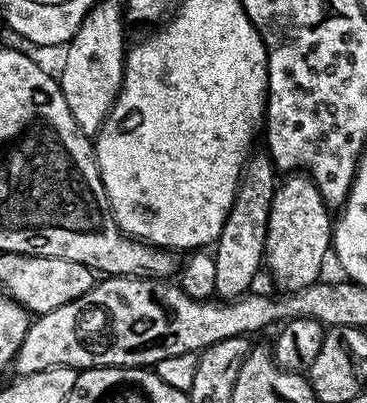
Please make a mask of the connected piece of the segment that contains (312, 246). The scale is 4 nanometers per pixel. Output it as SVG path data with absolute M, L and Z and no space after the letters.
M297 171L286 176L278 184L275 195L271 199L271 211L267 219L267 243L265 244L264 268L269 269L273 281L278 285L278 290L292 291L302 289L308 285L314 285L322 276L321 268L325 265L325 256L331 253L331 242L333 239L334 218L331 216L330 206L325 204L323 195L319 195L319 187L306 174Z

